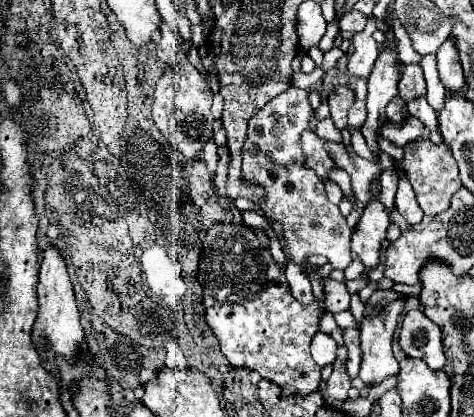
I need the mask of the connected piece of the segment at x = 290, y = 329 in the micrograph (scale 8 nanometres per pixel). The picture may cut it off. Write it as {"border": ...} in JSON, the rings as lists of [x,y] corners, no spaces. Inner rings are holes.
{"border":[[[212,222],[202,242],[196,278],[204,290],[204,320],[220,340],[220,350],[232,366],[256,370],[262,378],[282,386],[286,394],[308,394],[318,388],[322,380],[320,366],[312,360],[310,342],[318,332],[324,298],[314,298],[302,306],[290,294],[284,268],[246,224]]]}

